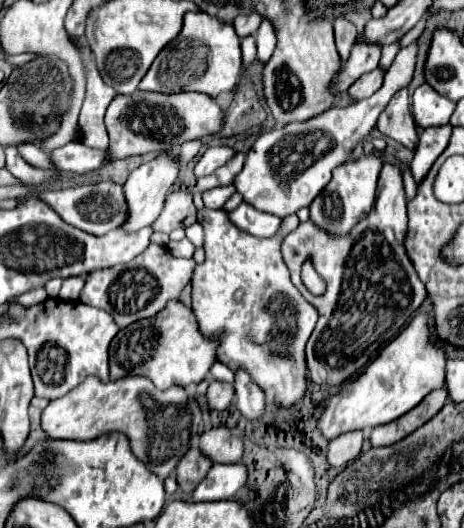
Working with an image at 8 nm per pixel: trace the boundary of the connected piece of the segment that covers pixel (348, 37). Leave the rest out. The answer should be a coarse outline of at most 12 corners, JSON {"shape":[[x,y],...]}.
{"shape":[[343,17],[335,19],[335,45],[347,61],[357,29]]}

